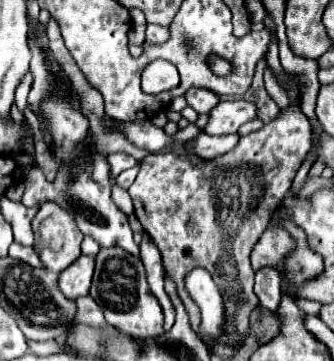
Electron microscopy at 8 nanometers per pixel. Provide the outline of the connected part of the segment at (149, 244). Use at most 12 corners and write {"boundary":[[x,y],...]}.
{"boundary":[[145,235],[141,261],[149,287],[163,307],[165,331],[175,323],[175,307],[163,289],[159,249]]}

